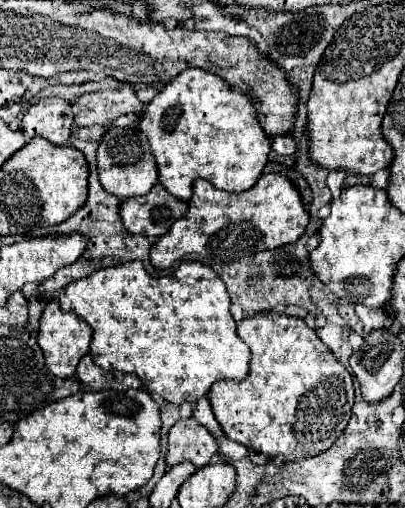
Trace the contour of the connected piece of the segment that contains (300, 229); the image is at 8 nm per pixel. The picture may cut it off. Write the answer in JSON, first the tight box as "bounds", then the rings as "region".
{"bounds":[150,173,310,269],"region":[[[278,173],[260,175],[252,189],[238,195],[220,191],[208,181],[198,179],[194,183],[194,195],[186,217],[176,221],[170,233],[152,245],[150,259],[156,269],[168,269],[190,253],[212,257],[214,261],[236,261],[298,241],[306,231],[308,221],[310,215],[304,209],[298,189],[292,181]]]}

